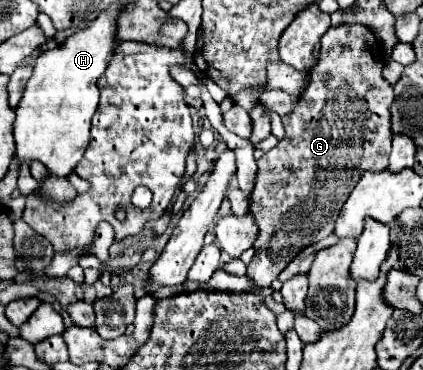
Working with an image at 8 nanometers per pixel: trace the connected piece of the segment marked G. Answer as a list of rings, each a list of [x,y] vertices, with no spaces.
[[[336,26],[322,36],[318,64],[310,70],[310,82],[296,108],[282,118],[286,136],[276,148],[258,160],[258,176],[250,212],[256,214],[260,232],[254,244],[256,256],[248,264],[248,274],[280,274],[280,270],[284,270],[304,246],[316,244],[334,232],[340,210],[362,174],[360,170],[350,168],[350,164],[360,164],[364,168],[388,166],[392,142],[390,106],[394,102],[394,92],[392,86],[382,78],[382,68],[384,56],[370,28]]]

